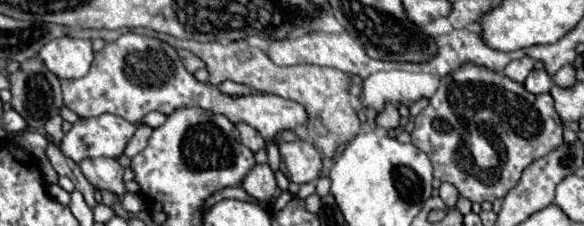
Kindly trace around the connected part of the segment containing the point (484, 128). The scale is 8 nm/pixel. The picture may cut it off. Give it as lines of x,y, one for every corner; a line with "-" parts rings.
462,65
462,69
442,79
438,91
430,97
428,107
416,115
412,143
432,161
436,179
452,183
460,195
472,203
484,203
504,197
518,185
524,169
530,163
564,145
562,131
564,123
554,109
554,99
550,93
534,95
526,91
522,83
510,81
506,75
482,69
478,65

